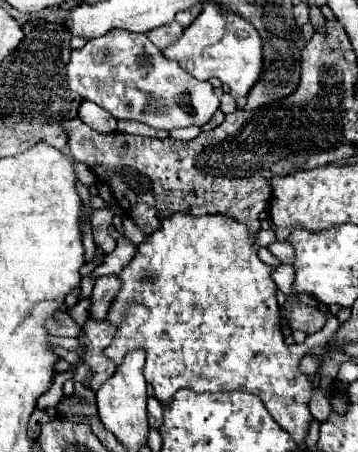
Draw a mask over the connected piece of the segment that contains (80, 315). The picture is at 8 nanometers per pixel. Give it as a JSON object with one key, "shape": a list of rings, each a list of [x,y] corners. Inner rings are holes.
{"shape":[[[89,298],[77,302],[73,308],[69,308],[69,316],[71,316],[79,326],[83,326],[85,320],[89,320]]]}

